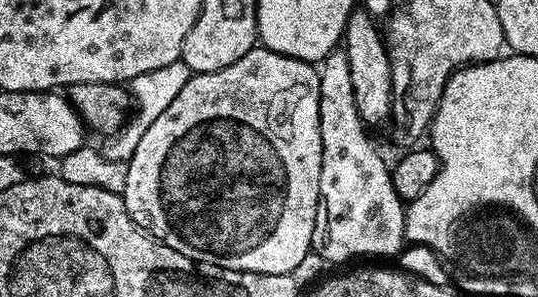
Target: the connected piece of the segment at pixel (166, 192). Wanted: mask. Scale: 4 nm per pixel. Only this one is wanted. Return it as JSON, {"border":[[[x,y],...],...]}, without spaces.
{"border":[[[254,47],[246,55],[242,55],[242,59],[238,59],[238,63],[230,63],[230,67],[222,67],[222,71],[210,71],[209,73],[195,74],[186,83],[186,87],[182,87],[182,92],[174,98],[174,103],[170,103],[170,107],[166,107],[166,111],[162,111],[162,115],[158,115],[158,119],[154,119],[154,123],[150,123],[150,128],[146,130],[146,135],[142,135],[142,139],[138,143],[138,151],[134,151],[134,155],[127,161],[128,174],[124,177],[124,191],[122,200],[126,211],[134,219],[134,223],[138,223],[144,229],[147,229],[153,237],[157,237],[166,247],[174,247],[174,251],[179,254],[186,255],[195,261],[202,261],[217,265],[218,267],[226,267],[234,271],[242,271],[243,273],[269,273],[270,275],[282,275],[286,271],[294,271],[294,267],[298,267],[302,263],[302,259],[306,259],[306,255],[312,252],[312,236],[314,235],[314,223],[318,215],[318,203],[320,202],[320,176],[322,175],[322,135],[320,134],[320,74],[317,66],[311,61],[299,61],[293,57],[287,57],[281,53],[275,53],[263,47]]]}

